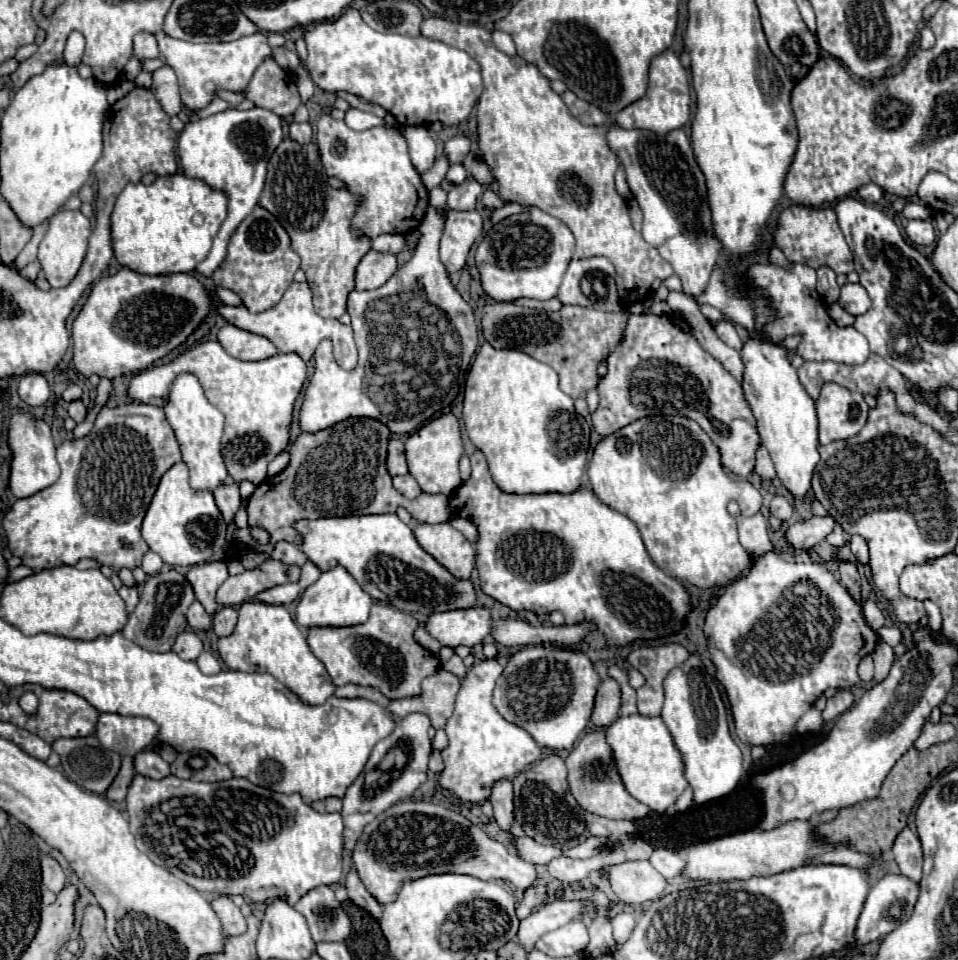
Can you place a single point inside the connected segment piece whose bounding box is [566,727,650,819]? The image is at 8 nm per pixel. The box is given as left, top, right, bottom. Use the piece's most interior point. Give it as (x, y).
(594, 780)

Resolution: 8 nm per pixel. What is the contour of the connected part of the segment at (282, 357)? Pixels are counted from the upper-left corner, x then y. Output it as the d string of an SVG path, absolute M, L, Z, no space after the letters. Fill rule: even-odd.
M206 341L178 355L166 365L158 365L134 375L128 385L128 397L140 403L164 407L168 403L172 381L176 379L176 375L182 373L196 375L206 399L226 417L222 455L230 477L238 483L264 483L264 479L268 477L268 463L288 445L292 407L306 381L306 363L296 353L278 353L270 359L254 363L240 361L228 355L218 341Z

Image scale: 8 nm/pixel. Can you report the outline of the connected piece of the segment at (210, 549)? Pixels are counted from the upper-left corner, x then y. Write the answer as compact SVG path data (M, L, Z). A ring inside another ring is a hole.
M172 465L160 479L152 503L142 521L142 537L148 547L174 567L192 567L198 563L220 561L226 549L226 523L214 503L212 493L194 491L188 485L188 467Z

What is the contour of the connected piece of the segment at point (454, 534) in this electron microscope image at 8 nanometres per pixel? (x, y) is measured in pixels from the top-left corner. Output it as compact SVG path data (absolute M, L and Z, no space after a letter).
M450 523L418 525L414 535L420 547L424 547L424 551L428 551L452 575L456 575L456 579L470 579L476 555L474 547Z

